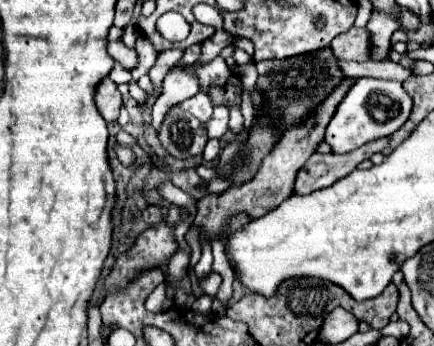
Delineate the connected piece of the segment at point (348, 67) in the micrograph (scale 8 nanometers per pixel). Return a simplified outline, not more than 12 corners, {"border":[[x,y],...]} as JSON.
{"border":[[342,61],[346,77],[406,81],[412,69],[382,61]]}

